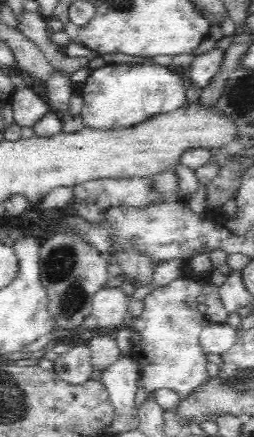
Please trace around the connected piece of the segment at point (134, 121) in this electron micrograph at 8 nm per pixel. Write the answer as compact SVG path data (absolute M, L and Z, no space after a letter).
M95 63L89 77L79 85L83 100L80 111L84 128L90 130L123 130L138 126L161 114L168 114L187 105L190 84L184 74L171 67L155 64Z

